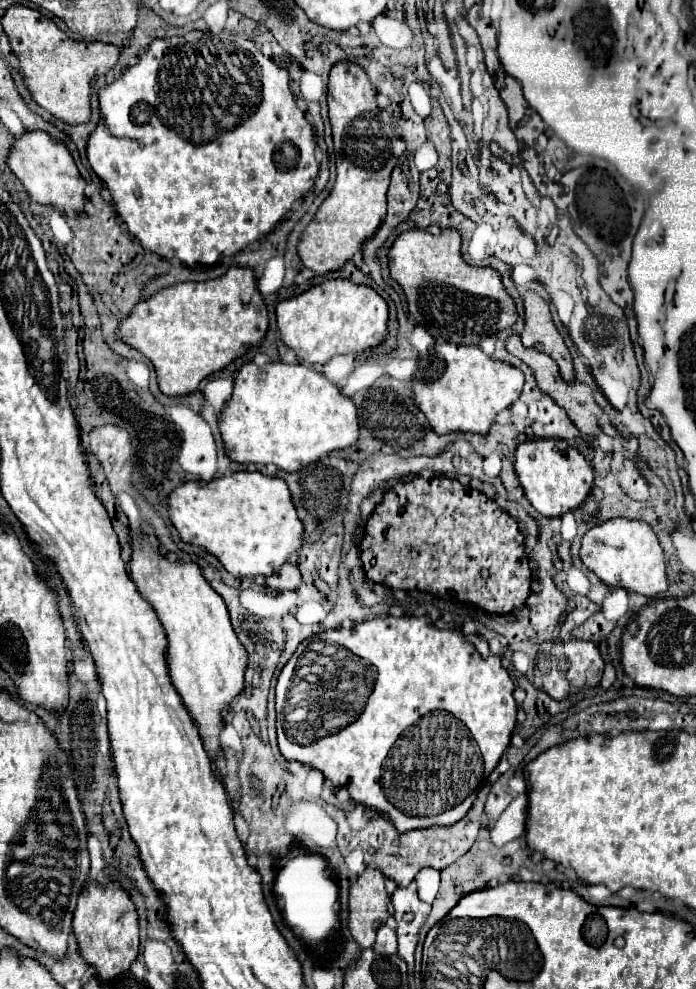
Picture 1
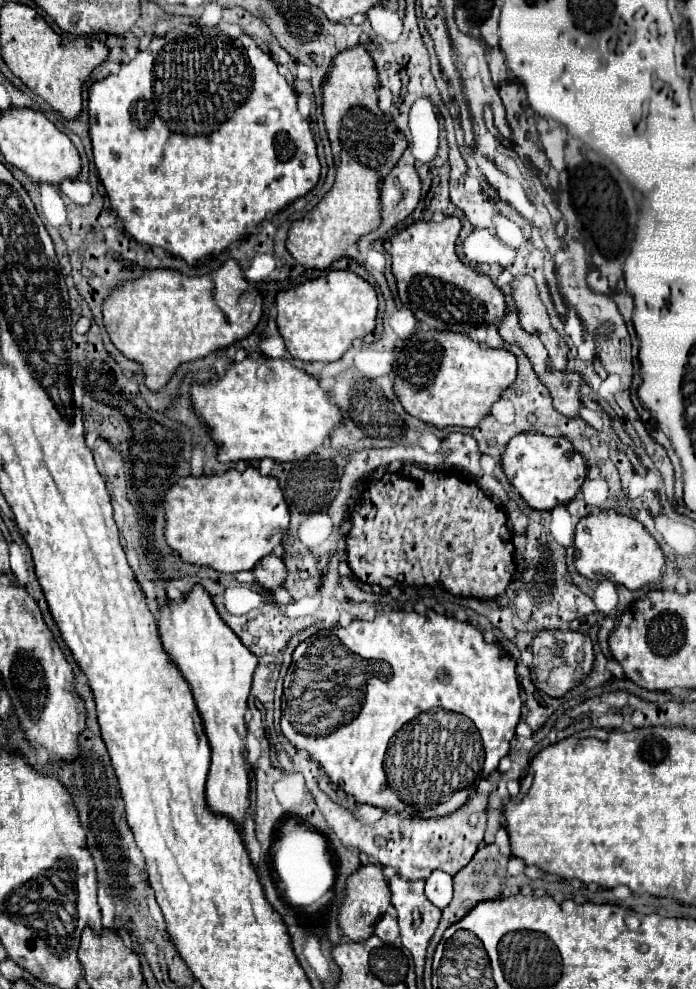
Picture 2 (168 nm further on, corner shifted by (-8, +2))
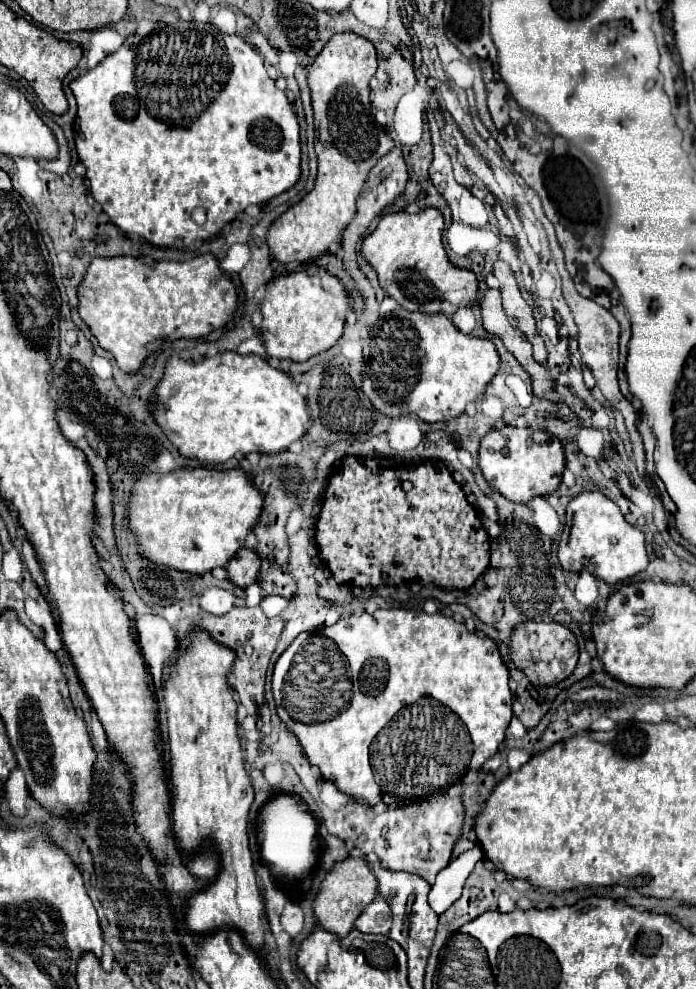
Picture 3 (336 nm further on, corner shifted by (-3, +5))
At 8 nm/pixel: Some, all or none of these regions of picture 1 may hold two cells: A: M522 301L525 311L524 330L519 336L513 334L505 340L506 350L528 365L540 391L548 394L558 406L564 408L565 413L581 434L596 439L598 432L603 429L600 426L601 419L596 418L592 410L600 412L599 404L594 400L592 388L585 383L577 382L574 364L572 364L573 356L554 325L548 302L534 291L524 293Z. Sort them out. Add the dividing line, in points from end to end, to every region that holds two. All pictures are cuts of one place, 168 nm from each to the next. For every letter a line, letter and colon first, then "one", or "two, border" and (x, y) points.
A: two, border (519, 336), (525, 346), (545, 353), (558, 367), (562, 378), (570, 384), (576, 382)

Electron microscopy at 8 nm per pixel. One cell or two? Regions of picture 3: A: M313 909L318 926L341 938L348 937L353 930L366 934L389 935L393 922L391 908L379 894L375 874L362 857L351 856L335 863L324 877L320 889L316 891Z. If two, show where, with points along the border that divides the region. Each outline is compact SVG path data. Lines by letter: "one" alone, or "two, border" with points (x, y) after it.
A: two, border (378, 893), (356, 918), (356, 929)

